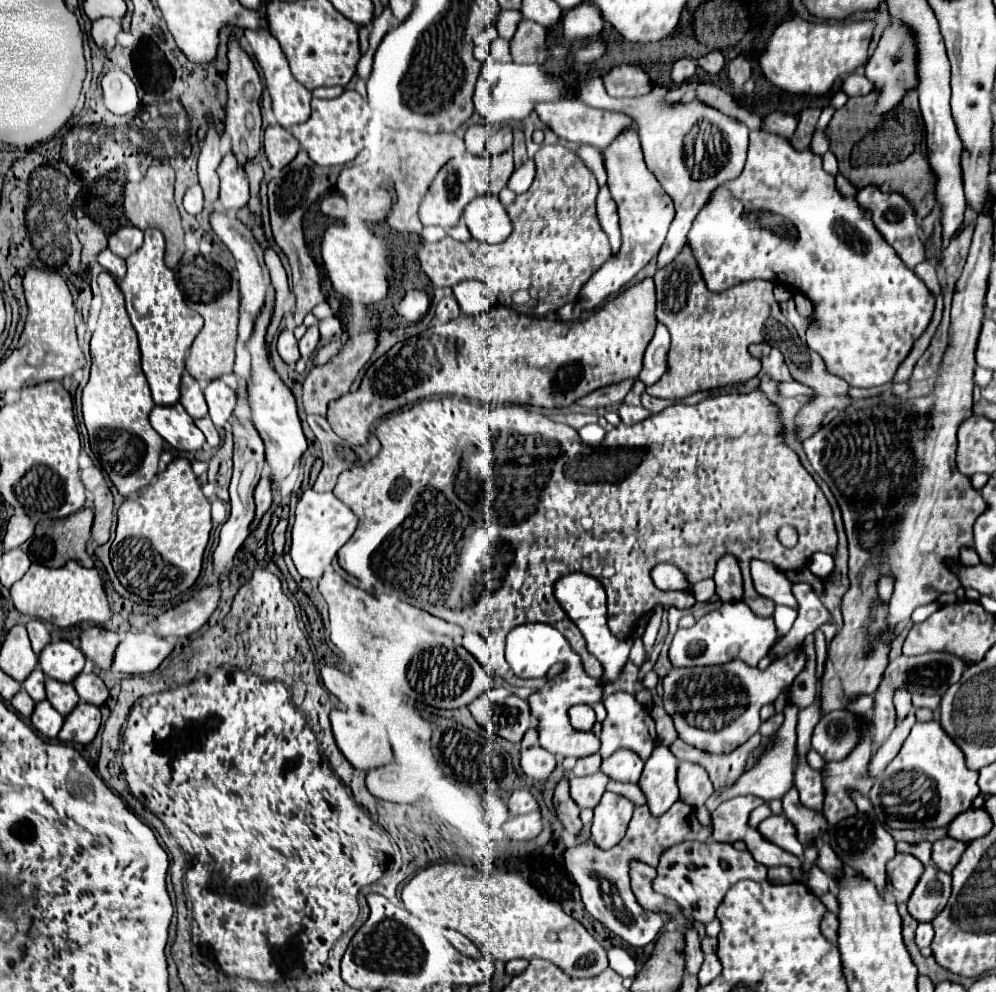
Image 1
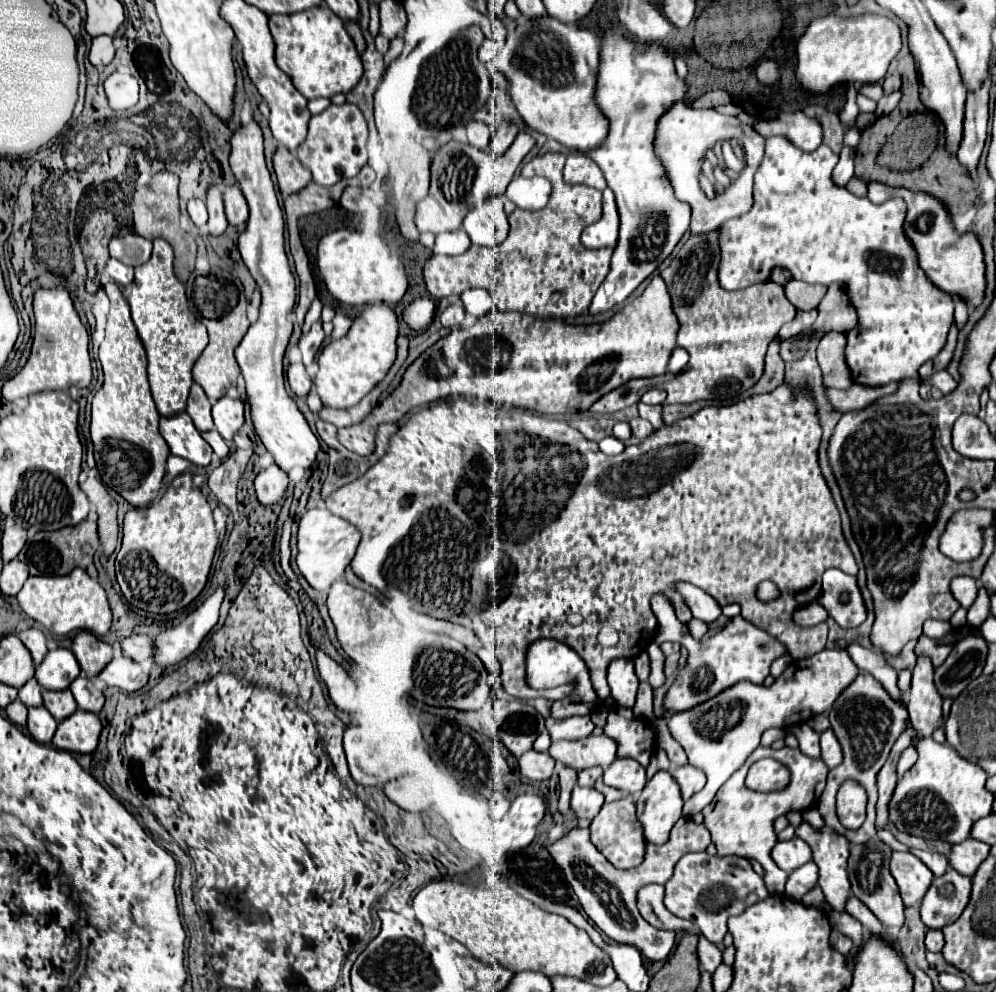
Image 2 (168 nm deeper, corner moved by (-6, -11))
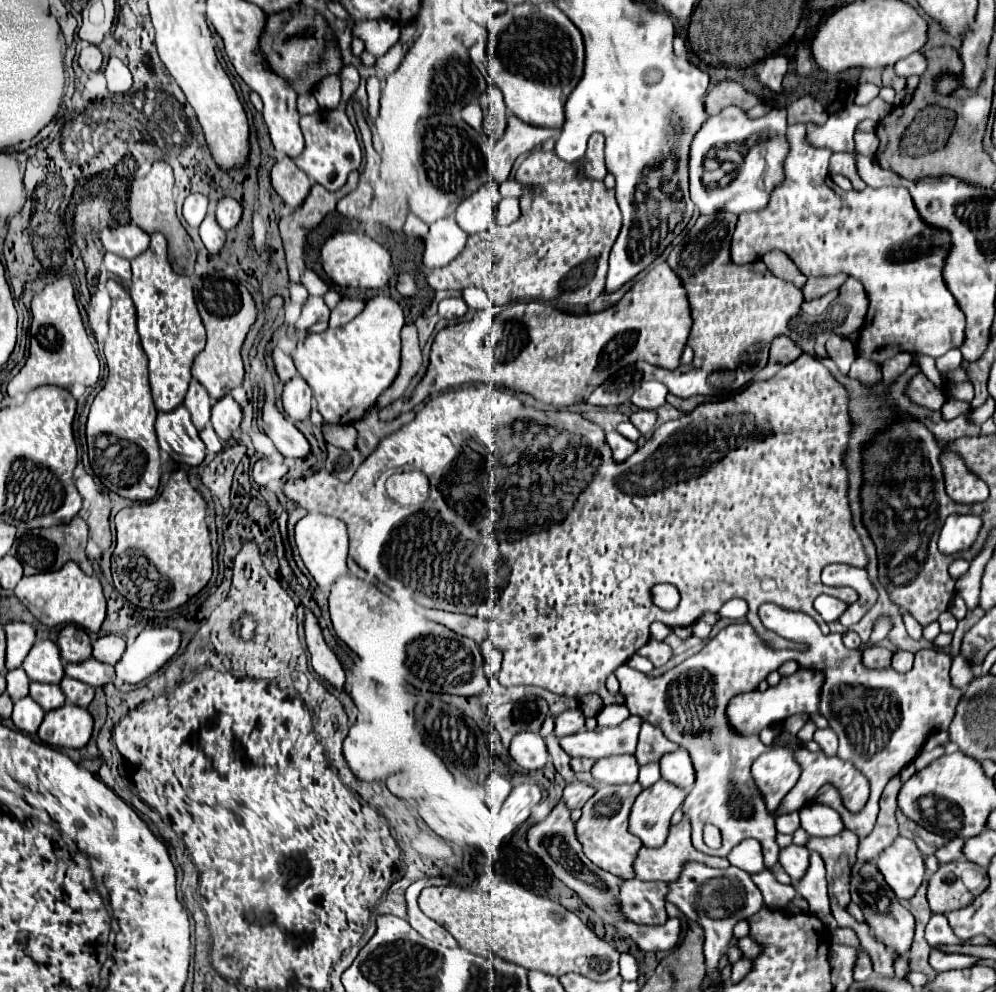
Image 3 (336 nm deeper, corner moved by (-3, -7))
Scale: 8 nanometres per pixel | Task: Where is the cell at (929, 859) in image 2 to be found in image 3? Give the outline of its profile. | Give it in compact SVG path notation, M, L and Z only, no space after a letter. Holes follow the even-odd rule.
M953 838L953 840L947 842L943 848L939 848L939 850L935 852L939 864L945 864L945 862L953 862L953 860L963 858L961 846L963 846L963 838Z

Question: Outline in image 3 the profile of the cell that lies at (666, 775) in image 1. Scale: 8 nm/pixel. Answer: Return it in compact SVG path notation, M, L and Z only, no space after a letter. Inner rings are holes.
M655 782L637 796L629 816L629 830L639 836L647 848L663 846L671 816L683 804L683 800L685 792L671 782Z

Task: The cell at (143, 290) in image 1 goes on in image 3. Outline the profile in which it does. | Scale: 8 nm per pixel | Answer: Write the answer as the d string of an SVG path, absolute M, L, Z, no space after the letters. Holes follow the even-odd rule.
M151 234L151 246L131 260L133 284L129 294L137 308L137 332L143 350L149 358L149 382L155 408L171 412L183 404L187 386L191 382L191 362L205 346L205 328L197 312L193 286L187 276L173 272L167 260L167 240L163 234Z

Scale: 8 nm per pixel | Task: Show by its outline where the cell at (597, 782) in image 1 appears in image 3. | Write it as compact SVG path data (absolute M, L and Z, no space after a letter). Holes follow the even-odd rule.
M571 782L565 786L565 792L563 792L563 802L569 810L573 808L583 808L585 802L595 794L595 788L583 784L583 782Z

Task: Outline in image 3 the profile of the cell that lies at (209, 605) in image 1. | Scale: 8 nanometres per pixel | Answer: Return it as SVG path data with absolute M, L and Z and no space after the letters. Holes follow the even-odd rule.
M109 634L109 636L97 638L93 642L93 658L107 662L107 664L117 664L119 658L123 656L125 648L127 648L127 642L121 636Z

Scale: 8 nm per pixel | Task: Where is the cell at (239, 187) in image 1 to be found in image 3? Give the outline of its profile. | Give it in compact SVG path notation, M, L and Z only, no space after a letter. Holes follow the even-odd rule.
M225 196L225 198L219 200L215 214L217 214L219 226L221 226L223 230L231 230L231 228L239 222L241 212L243 212L243 210L241 210L241 204L239 204L235 198Z

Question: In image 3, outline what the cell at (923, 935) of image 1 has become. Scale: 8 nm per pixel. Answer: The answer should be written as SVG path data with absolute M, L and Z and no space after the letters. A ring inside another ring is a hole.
M933 914L927 928L925 928L925 940L929 946L939 946L939 944L957 944L957 938L953 930L947 924L947 918L941 914Z

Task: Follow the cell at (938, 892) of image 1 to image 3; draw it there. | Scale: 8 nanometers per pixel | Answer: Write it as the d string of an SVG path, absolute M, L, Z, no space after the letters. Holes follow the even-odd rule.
M955 860L939 866L939 870L929 878L927 902L933 914L949 914L975 900L975 894L963 882L965 870L977 870L977 866L967 860Z

